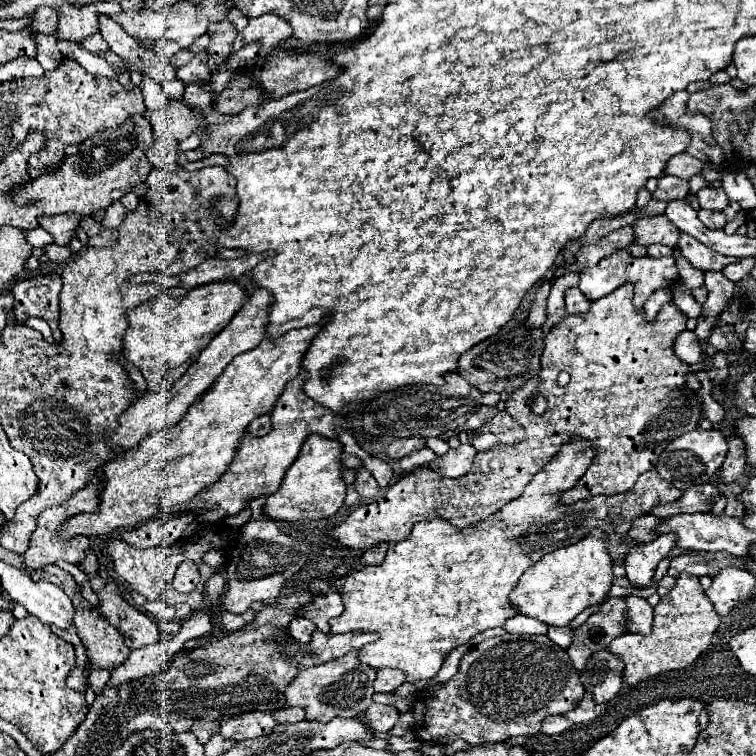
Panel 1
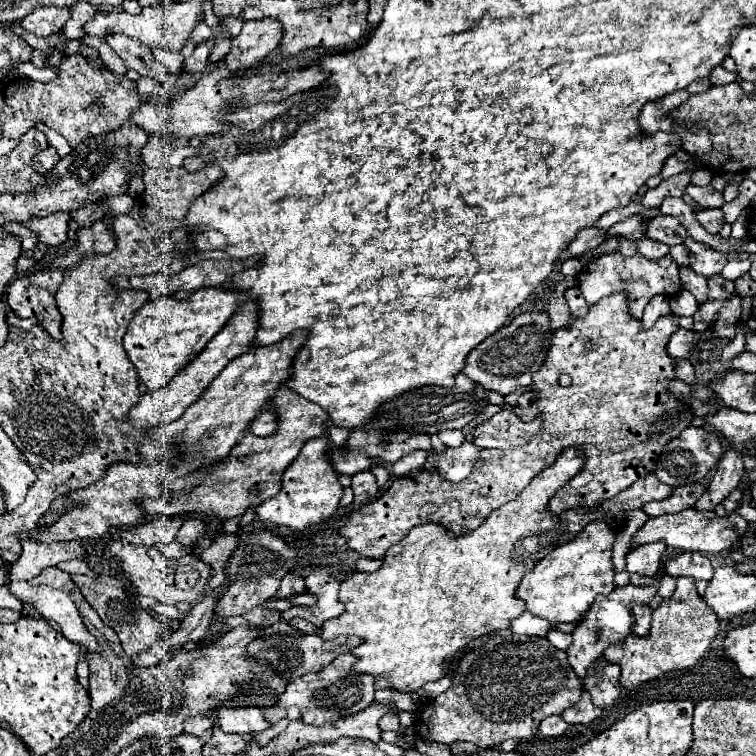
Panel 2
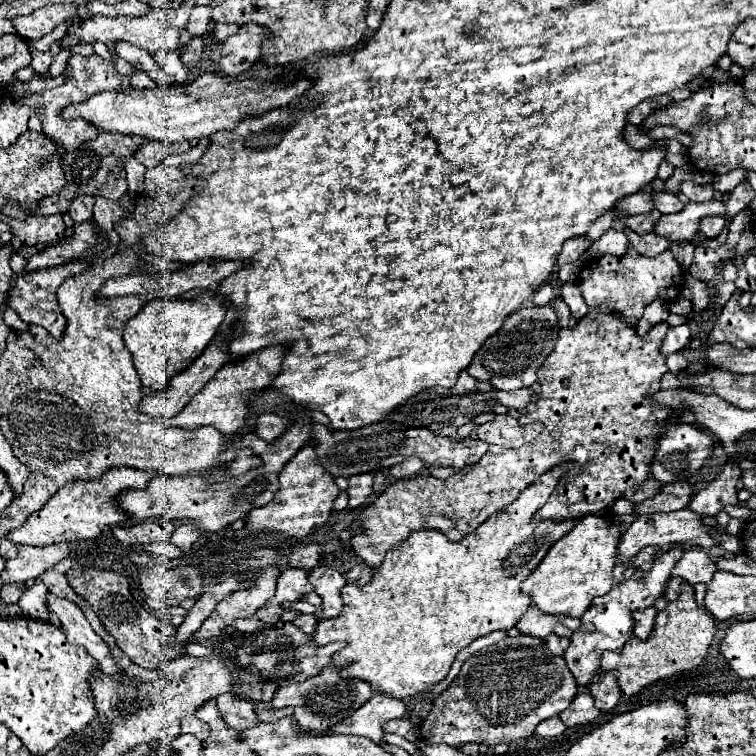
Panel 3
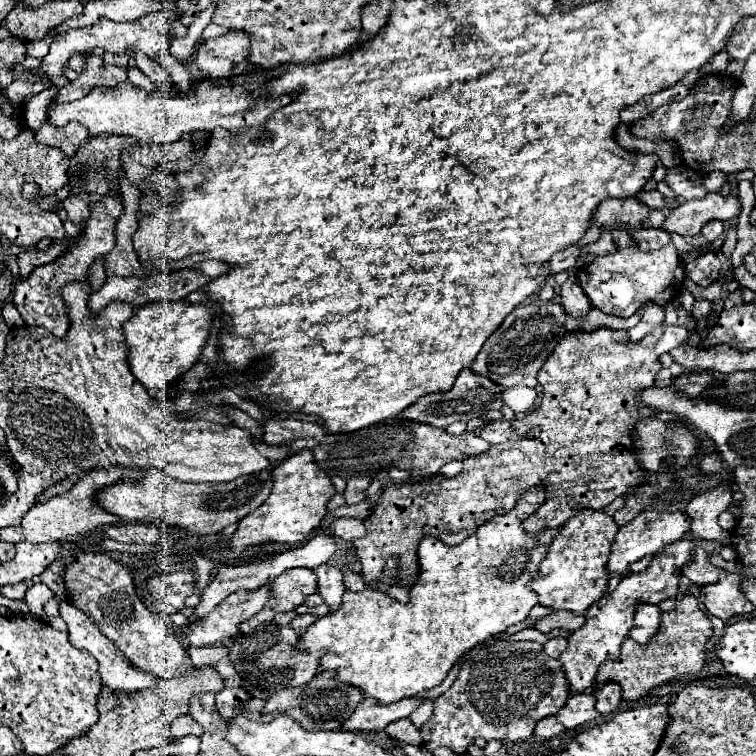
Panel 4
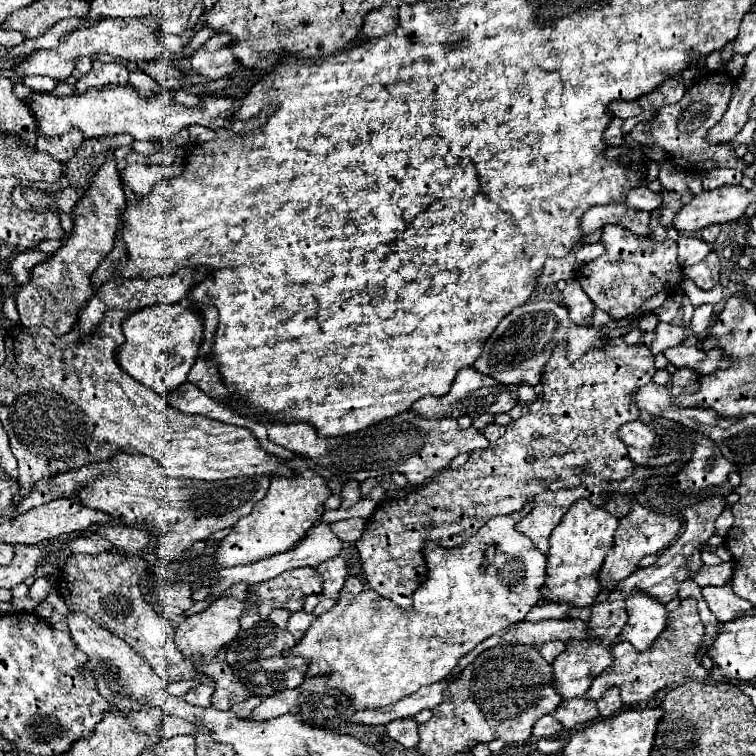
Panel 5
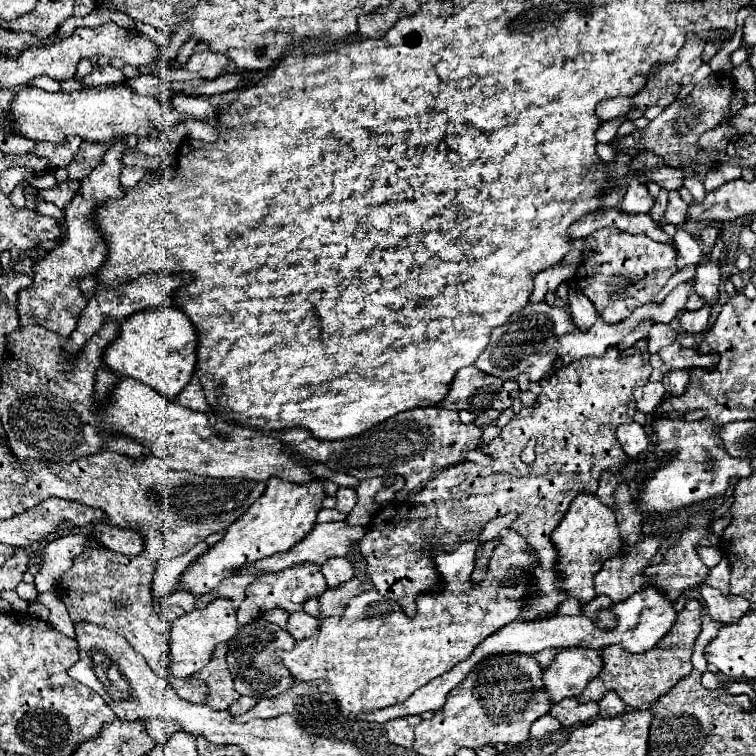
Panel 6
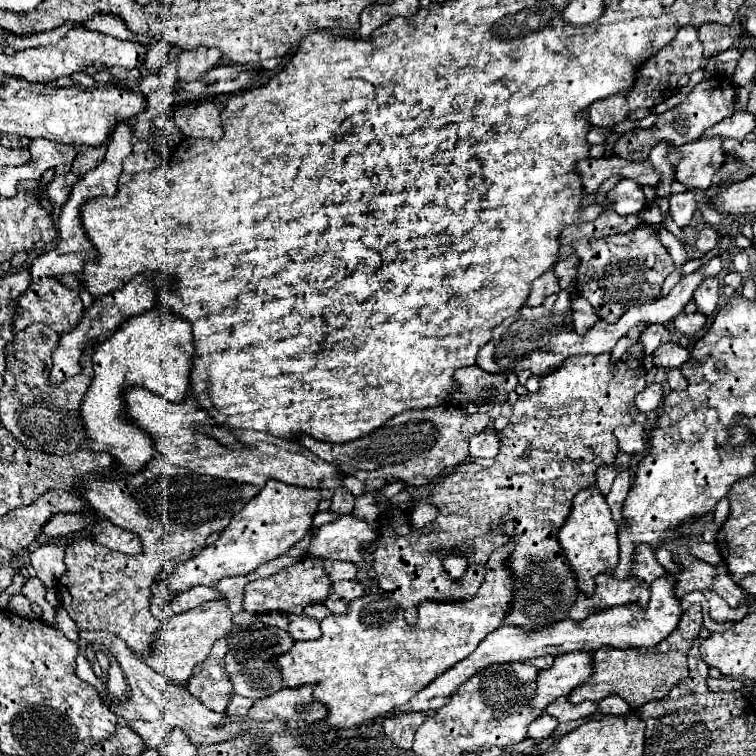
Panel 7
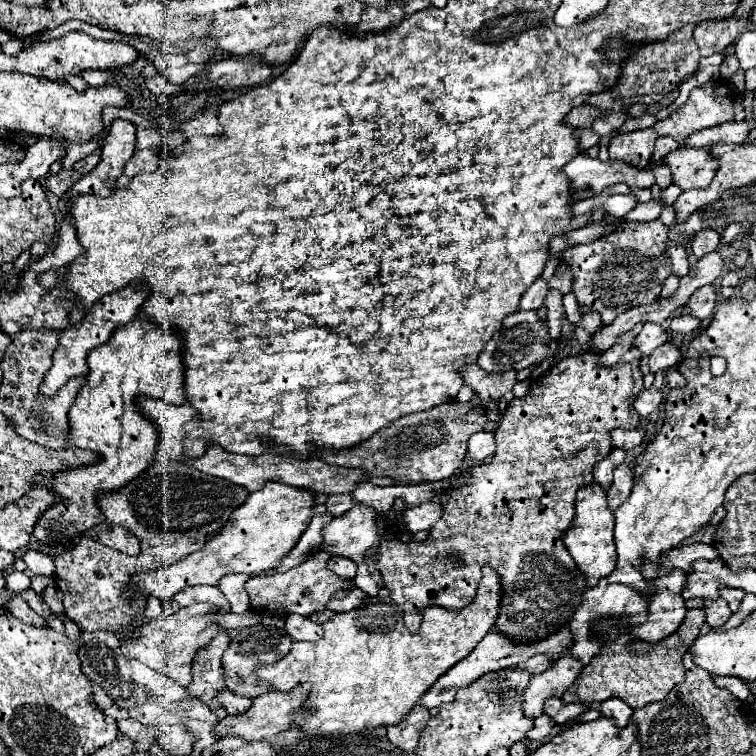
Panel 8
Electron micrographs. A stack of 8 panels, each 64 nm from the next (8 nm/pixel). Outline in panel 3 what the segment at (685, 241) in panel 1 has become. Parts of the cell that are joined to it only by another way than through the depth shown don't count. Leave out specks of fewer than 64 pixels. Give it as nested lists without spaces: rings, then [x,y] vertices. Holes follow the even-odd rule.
[[[696,246],[696,250],[694,250],[694,262],[688,268],[688,272],[696,280],[702,280],[702,282],[708,284],[708,282],[712,282],[720,274],[722,264],[724,264],[724,260],[720,258],[718,252],[714,252],[712,248]]]

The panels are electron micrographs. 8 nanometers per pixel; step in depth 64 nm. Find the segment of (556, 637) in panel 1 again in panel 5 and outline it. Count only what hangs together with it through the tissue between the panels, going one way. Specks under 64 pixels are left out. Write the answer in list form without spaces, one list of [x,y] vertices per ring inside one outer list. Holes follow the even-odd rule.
[[[548,642],[540,646],[540,652],[548,662],[552,662],[560,652],[564,652],[564,648],[566,648],[566,642]]]

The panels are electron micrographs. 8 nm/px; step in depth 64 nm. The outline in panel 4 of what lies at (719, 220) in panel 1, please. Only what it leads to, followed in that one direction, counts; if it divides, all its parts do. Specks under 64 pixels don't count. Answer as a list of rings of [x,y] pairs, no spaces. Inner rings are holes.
[[[710,220],[710,222],[702,228],[700,234],[702,234],[706,240],[712,242],[712,240],[716,240],[722,232],[724,232],[724,222],[720,222],[720,220],[718,220],[718,222],[716,222],[716,220]]]

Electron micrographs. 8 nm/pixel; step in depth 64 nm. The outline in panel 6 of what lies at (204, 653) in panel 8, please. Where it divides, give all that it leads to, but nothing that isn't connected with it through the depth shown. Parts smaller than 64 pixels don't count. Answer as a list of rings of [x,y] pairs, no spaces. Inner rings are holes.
[[[220,644],[212,656],[212,660],[194,676],[204,680],[210,688],[206,704],[214,710],[228,710],[228,706],[240,698],[240,694],[234,690],[232,676],[228,672],[226,664],[226,644]]]

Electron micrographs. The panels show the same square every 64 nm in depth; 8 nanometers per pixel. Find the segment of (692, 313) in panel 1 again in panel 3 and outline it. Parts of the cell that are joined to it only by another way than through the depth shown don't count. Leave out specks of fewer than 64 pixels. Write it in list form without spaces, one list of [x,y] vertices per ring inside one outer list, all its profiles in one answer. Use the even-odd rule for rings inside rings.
[[[678,296],[670,302],[670,312],[680,314],[680,316],[688,316],[688,314],[692,314],[690,306],[692,306],[692,300],[688,300],[686,296]]]

